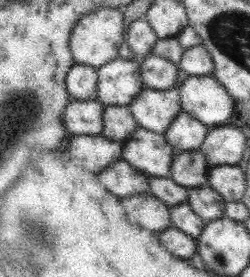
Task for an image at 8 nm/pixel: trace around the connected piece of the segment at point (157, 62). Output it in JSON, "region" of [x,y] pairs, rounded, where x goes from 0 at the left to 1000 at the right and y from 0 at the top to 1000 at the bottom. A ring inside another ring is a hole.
{"region":[[[608,191],[560,217],[572,314],[660,325],[684,318],[712,264],[708,231]]]}

